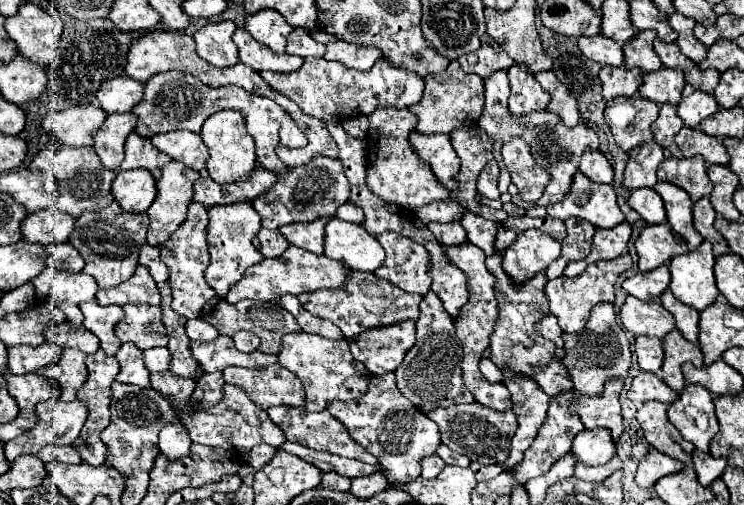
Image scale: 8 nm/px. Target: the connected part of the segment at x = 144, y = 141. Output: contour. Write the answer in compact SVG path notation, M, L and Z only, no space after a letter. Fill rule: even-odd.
M132 132L126 140L126 158L122 162L122 170L134 170L134 168L146 168L154 174L158 180L162 176L162 166L170 162L170 156L160 152L152 146L150 138L142 138L136 132Z

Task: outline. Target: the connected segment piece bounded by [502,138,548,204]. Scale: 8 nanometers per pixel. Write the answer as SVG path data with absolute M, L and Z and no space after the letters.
M520 138L502 146L502 158L522 200L534 204L548 184L548 172L534 162L526 142L520 142Z

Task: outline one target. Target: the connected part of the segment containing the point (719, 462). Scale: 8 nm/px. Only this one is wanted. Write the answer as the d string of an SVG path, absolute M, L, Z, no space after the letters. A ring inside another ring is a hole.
M694 450L692 460L694 460L694 470L696 470L702 486L710 486L716 478L720 478L728 464L726 458L714 458L712 454L704 454L698 450Z

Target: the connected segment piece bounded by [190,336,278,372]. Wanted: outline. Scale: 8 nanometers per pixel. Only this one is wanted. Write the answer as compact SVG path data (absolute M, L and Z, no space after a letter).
M218 336L214 342L192 342L192 356L198 360L198 364L204 366L204 372L216 372L224 370L226 366L244 366L244 368L264 368L268 364L276 364L278 358L272 354L260 354L250 352L244 354L236 350L232 338Z

